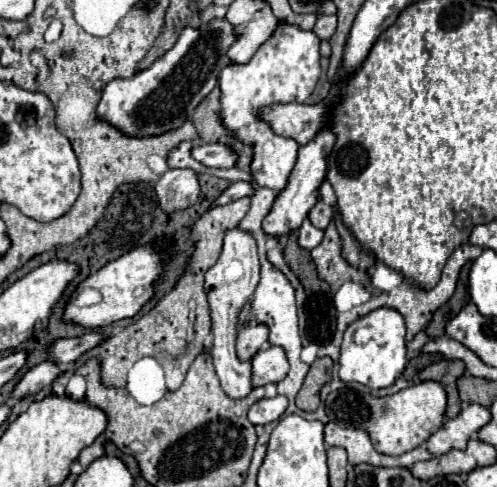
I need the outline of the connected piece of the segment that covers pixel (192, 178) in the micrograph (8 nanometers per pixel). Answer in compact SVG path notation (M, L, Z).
M190 168L168 170L154 186L164 212L174 212L178 206L194 205L200 195L198 174Z

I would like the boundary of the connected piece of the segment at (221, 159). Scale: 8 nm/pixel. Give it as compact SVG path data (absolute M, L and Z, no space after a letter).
M202 144L192 148L192 158L202 162L204 166L214 168L230 168L236 164L236 154L222 144Z

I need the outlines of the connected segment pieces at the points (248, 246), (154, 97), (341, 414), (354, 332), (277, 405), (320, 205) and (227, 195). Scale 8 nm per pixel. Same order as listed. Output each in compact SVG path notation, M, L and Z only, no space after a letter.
M238 226L226 230L222 254L218 262L212 268L208 268L204 276L204 290L208 296L210 316L212 316L212 336L214 336L212 362L220 378L220 384L230 398L248 396L252 390L250 362L240 360L236 356L236 326L238 326L238 316L242 308L250 302L258 282L260 282L260 260L258 260L254 236L248 230L242 230Z
M212 20L196 28L184 28L172 50L160 56L150 68L132 78L110 80L102 88L98 118L110 122L130 136L152 136L178 128L192 116L194 108L216 86L220 68L230 64L226 50L234 42L232 26L222 20Z
M420 382L390 396L372 396L356 392L352 388L342 388L330 392L326 398L326 412L336 424L344 428L366 430L376 452L388 456L400 456L426 442L430 434L434 434L442 426L444 408L446 392L438 382Z
M376 308L370 314L352 322L342 340L340 352L340 370L338 376L344 382L360 382L368 388L386 388L392 386L394 380L402 374L408 358L406 358L406 328L404 318L394 308Z
M274 396L274 398L262 398L256 404L252 404L248 412L248 420L252 424L268 424L278 420L288 406L288 400L284 396Z
M318 200L318 202L314 204L314 208L310 210L308 218L310 218L310 222L312 222L316 228L326 230L326 226L328 226L328 222L330 222L330 218L332 218L332 210L330 210L328 204L324 204L322 200Z
M234 182L216 198L216 202L212 206L224 206L224 204L230 204L232 200L238 200L238 198L250 196L250 194L252 194L252 186L248 182Z

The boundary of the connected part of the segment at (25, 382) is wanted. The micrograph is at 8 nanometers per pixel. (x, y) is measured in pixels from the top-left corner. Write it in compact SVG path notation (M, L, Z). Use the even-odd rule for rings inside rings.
M46 360L46 362L38 364L38 366L30 368L30 370L22 376L22 380L14 386L10 398L20 400L20 398L24 398L24 396L36 394L38 390L50 386L50 384L58 378L58 374L60 374L60 368L58 368L54 362Z

